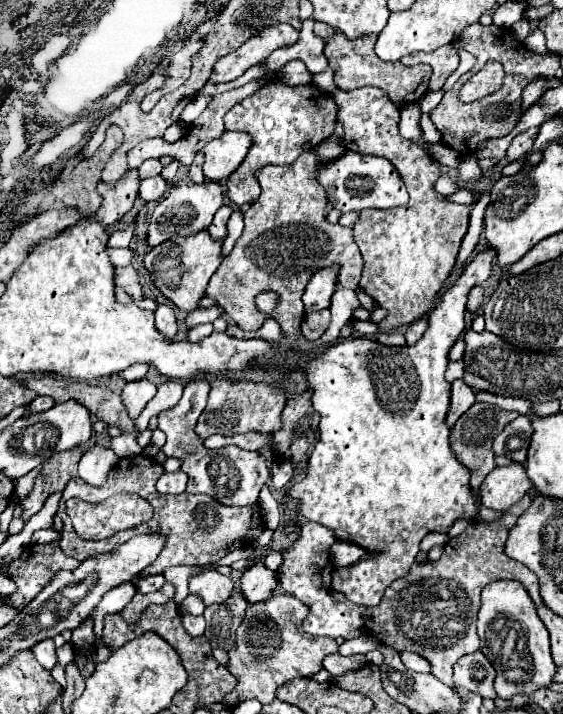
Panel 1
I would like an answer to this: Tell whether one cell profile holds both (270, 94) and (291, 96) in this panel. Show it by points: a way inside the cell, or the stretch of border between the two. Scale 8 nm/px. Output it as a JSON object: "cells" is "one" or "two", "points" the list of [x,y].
{"cells":"one","points":[[281,97]]}

